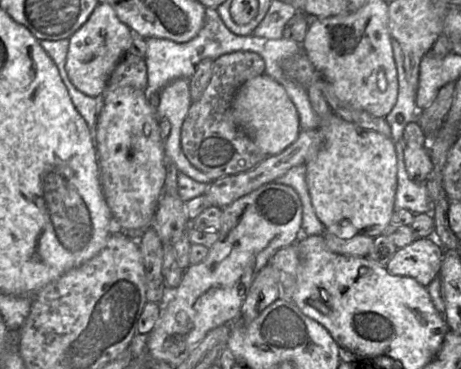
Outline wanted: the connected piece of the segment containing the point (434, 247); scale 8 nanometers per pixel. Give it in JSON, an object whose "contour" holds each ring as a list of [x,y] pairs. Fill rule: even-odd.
{"contour":[[[435,237],[420,238],[400,248],[386,268],[389,273],[414,278],[424,287],[439,275],[444,248]]]}

